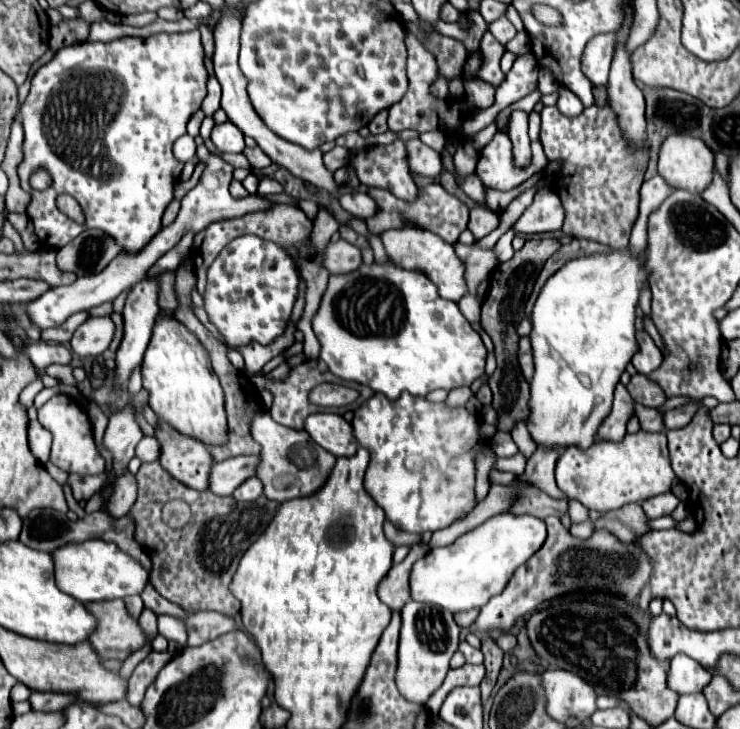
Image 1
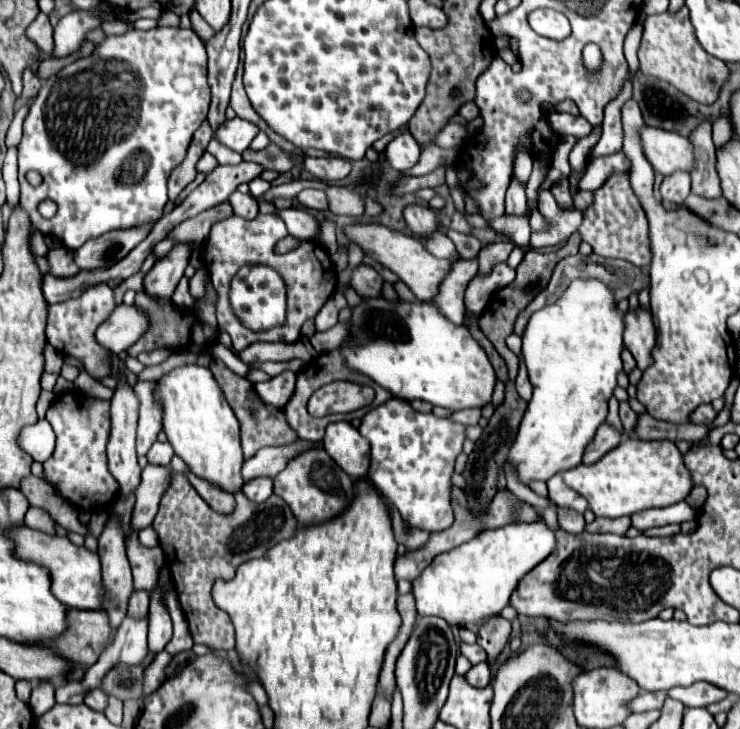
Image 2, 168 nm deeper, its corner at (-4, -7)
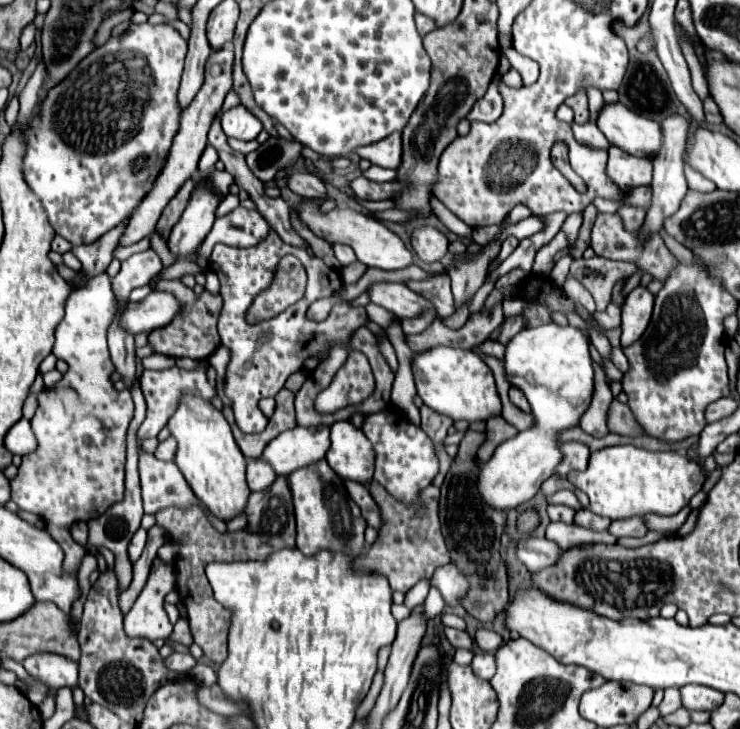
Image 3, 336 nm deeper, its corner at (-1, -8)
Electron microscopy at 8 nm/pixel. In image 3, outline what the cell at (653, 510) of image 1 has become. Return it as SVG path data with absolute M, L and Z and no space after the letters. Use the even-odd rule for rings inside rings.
M630 517L630 519L612 521L608 527L608 533L612 533L614 537L644 537L646 527L642 517Z

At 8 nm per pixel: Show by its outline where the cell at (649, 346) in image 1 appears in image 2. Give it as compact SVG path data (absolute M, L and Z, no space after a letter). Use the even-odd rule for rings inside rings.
M637 308L637 312L625 314L623 342L637 360L639 370L647 370L653 364L651 350L655 346L655 328L651 322L651 312Z

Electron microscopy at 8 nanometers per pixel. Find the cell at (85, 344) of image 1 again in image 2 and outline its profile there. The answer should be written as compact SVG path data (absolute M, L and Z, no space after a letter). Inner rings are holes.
M121 304L97 328L95 338L111 354L119 354L139 340L139 336L147 330L145 326L147 326L145 314L141 314L135 306Z

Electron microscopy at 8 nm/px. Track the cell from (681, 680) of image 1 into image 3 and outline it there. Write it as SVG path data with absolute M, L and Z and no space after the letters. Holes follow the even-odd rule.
M684 685L680 693L682 693L682 705L688 711L714 711L724 701L724 693L702 685Z

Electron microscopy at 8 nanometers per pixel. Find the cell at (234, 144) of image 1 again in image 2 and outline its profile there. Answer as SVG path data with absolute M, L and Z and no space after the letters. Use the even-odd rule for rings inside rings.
M233 118L233 120L225 120L221 126L215 128L215 140L219 140L223 146L243 154L251 140L257 136L257 126L253 126L251 122L245 122L241 118Z

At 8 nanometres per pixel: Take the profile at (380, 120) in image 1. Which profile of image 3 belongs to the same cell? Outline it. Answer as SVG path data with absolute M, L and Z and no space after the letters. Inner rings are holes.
M356 261L356 263L352 263L352 265L348 265L348 267L342 267L342 279L344 279L344 283L356 283L360 277L362 277L362 273L366 271L366 265L362 265L360 261Z

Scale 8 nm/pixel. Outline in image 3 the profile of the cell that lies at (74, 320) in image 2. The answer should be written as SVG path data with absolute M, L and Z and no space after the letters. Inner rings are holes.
M106 273L88 281L86 287L74 289L72 295L68 297L66 317L56 327L56 343L52 349L52 353L68 353L68 371L56 385L44 389L38 395L38 409L30 421L32 431L38 439L38 447L34 449L34 453L22 457L16 477L10 479L12 501L20 509L40 515L46 521L46 531L52 535L52 539L62 547L66 555L62 567L74 573L78 573L80 563L86 555L86 549L72 539L70 525L78 521L96 519L98 515L102 515L102 511L106 511L106 507L112 507L114 503L118 503L124 491L126 435L128 425L134 417L134 403L130 393L116 391L110 381L110 375L114 373L114 365L106 345L106 327L110 325L114 311L116 311L114 293L110 287L110 277Z

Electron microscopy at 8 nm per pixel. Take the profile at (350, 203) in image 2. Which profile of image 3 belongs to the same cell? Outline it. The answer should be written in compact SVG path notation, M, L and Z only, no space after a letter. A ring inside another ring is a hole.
M292 173L286 181L290 191L304 199L324 199L326 197L326 187L324 181L320 181L312 173Z

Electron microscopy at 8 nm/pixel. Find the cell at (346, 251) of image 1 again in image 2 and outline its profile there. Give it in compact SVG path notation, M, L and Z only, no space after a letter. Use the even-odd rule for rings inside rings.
M359 264L351 272L351 288L359 296L379 296L383 278L367 264Z

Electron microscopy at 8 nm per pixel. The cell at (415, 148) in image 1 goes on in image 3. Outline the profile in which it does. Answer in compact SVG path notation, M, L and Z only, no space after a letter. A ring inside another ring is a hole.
M392 133L386 139L374 143L374 145L356 147L356 153L362 159L368 159L372 165L386 167L386 169L398 169L400 155L402 155L402 139L400 139L400 133Z

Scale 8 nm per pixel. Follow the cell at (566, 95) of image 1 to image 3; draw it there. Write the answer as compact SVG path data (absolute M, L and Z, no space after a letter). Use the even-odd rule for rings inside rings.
M572 123L572 131L574 131L576 141L582 143L582 145L596 147L596 149L606 149L606 151L608 151L608 147L610 147L610 143L608 143L606 137L602 135L602 131L596 127L596 123L584 123L584 125Z

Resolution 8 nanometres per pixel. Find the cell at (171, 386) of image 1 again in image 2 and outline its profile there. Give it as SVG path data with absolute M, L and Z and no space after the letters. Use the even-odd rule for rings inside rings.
M197 362L173 368L171 372L163 374L157 380L155 400L163 412L163 430L169 438L175 454L185 460L189 470L193 470L193 474L197 474L209 482L219 484L223 490L227 490L231 494L239 492L243 486L243 480L239 474L241 466L243 466L243 452L241 452L241 444L239 444L239 422L237 422L231 406L225 402L225 396L221 394L221 388L217 386L217 380L213 378L211 370L205 366L199 366Z

